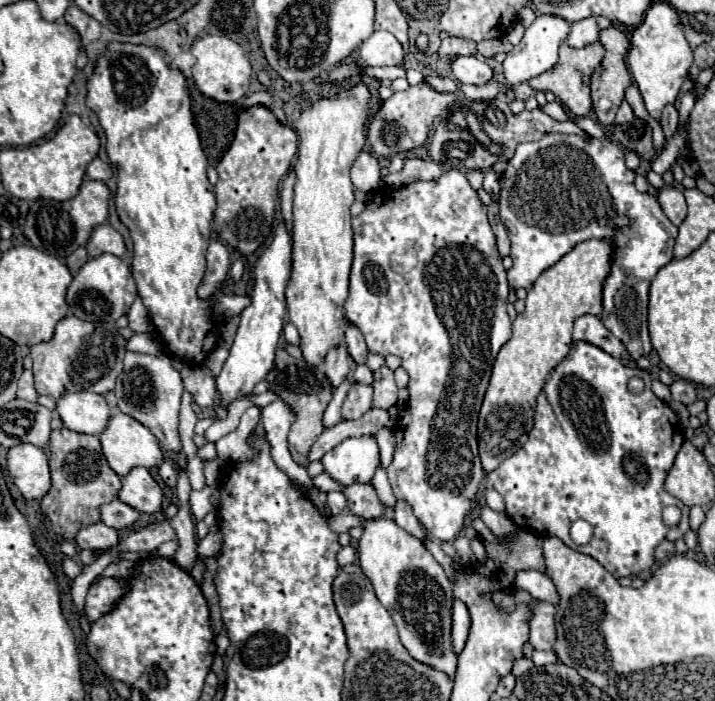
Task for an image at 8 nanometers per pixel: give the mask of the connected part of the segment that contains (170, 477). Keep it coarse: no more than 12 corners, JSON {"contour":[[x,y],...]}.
{"contour":[[165,454],[157,474],[169,488],[175,488],[177,470],[173,456]]}

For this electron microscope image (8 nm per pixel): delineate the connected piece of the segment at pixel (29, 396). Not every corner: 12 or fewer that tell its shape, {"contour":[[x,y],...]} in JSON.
{"contour":[[25,370],[19,378],[17,398],[37,402],[33,372]]}

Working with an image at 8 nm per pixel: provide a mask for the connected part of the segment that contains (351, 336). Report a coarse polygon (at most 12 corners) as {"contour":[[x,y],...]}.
{"contour":[[355,324],[345,330],[345,348],[357,364],[365,364],[363,334]]}

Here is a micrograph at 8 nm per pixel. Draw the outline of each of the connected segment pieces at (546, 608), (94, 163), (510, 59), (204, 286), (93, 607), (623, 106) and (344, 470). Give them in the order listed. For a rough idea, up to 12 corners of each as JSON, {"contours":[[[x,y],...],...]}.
{"contours":[[[533,600],[529,642],[551,650],[555,642],[555,606]],[[101,158],[91,160],[85,176],[91,180],[107,182],[111,166]],[[537,16],[503,62],[517,86],[557,64],[571,26]],[[221,240],[207,248],[207,270],[197,288],[211,298],[229,272],[229,252]],[[97,578],[85,602],[89,622],[127,590],[123,578]],[[624,100],[617,110],[616,124],[627,124],[635,118],[629,102]],[[373,436],[347,438],[321,458],[339,484],[371,482],[379,466]]]}

